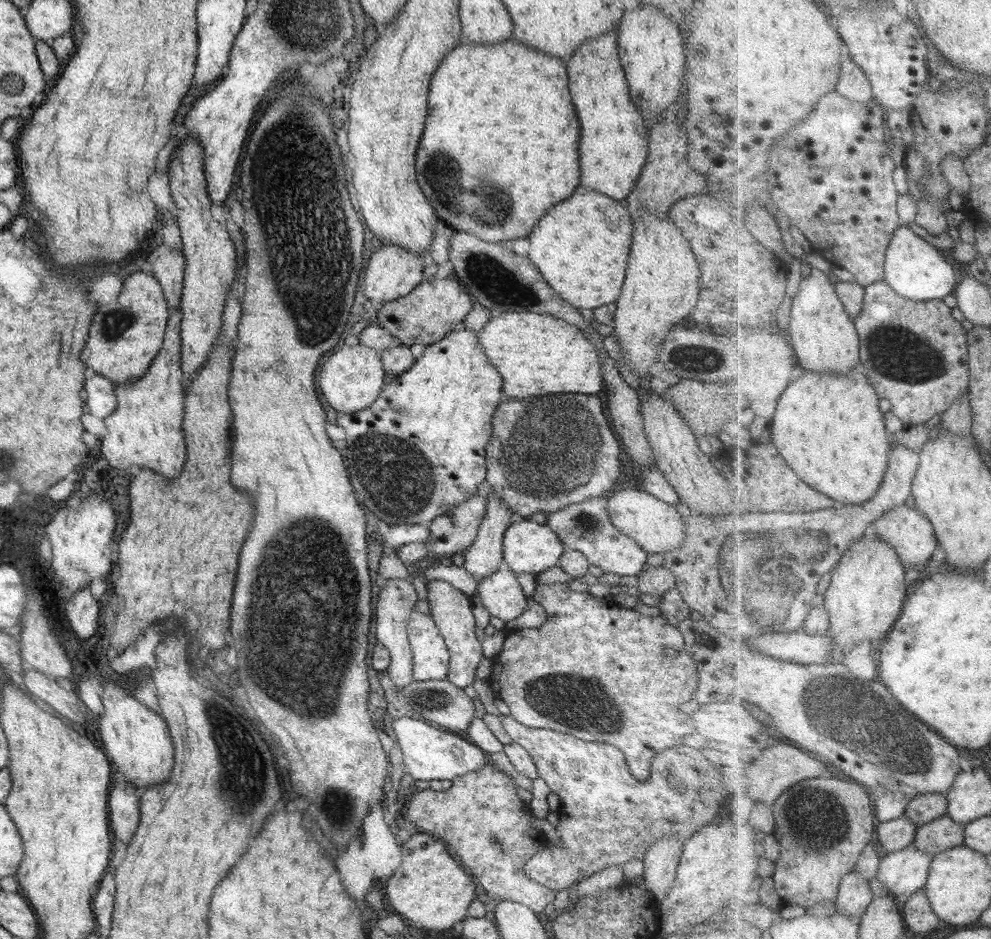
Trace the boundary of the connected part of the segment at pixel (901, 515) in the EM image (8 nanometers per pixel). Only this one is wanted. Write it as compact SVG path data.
M902 505L894 507L884 517L877 520L875 526L877 536L886 539L888 543L892 543L898 549L898 553L902 557L902 563L906 565L907 569L925 570L934 558L936 550L940 548L937 528L930 520L930 517L922 513L916 506Z

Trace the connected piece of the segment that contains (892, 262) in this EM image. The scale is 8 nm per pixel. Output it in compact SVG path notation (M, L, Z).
M906 225L896 230L896 234L892 238L886 267L887 275L884 281L890 283L900 295L912 300L945 299L954 294L954 290L957 290L960 284L956 266L946 260L946 256L940 252L940 249L930 242L926 242L924 238L920 238L912 228L908 228Z

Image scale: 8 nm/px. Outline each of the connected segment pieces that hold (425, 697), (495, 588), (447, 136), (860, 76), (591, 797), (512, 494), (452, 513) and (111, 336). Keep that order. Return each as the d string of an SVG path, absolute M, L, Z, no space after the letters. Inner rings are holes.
M426 680L412 681L408 687L400 689L401 696L406 708L412 710L410 714L414 717L422 718L428 721L434 727L443 731L453 732L457 735L464 735L472 719L475 717L475 706L462 688L458 688L445 680Z
M512 570L492 572L478 580L476 593L491 616L506 623L518 618L528 607L528 597Z
M512 39L487 45L462 41L456 48L446 53L430 80L426 132L422 134L415 160L418 186L425 198L430 201L439 220L443 220L446 225L456 231L472 234L480 240L491 243L500 243L502 240L511 242L528 237L532 232L532 226L538 224L538 220L546 214L550 206L574 195L580 184L580 156L578 156L580 123L574 104L572 104L572 98L570 98L570 92L568 92L568 80L567 70L562 60L554 56L546 56L544 52L534 50L534 47L530 45Z
M847 54L844 62L844 74L840 79L838 91L854 101L874 101L874 85L866 71L856 63L852 54Z
M510 715L499 717L513 743L532 756L538 777L546 782L551 792L557 794L562 802L559 813L563 821L555 828L562 845L546 842L538 849L538 854L524 864L524 875L550 890L557 892L574 886L574 882L580 882L608 866L623 866L630 860L643 860L654 842L674 837L683 841L689 839L715 821L720 812L737 808L737 788L732 785L732 778L722 774L702 752L694 748L684 752L684 748L678 750L673 747L656 753L651 759L648 777L642 782L630 774L623 752L613 745L585 742L564 732L526 727Z
M551 394L548 396L534 396L528 400L508 400L508 402L500 402L494 416L492 416L492 434L488 444L486 445L486 470L485 480L490 483L491 490L494 494L498 494L502 500L508 504L510 512L529 518L536 512L558 512L566 506L574 503L584 502L585 500L605 496L615 490L617 483L623 477L622 471L622 453L623 447L616 440L614 432L608 428L608 420L604 416L602 410L602 400L598 400L596 395L588 396L588 394Z
M476 493L464 502L450 507L427 526L430 530L428 552L432 558L451 557L463 552L476 539L478 527L486 516L486 496Z
M136 271L130 274L123 280L122 290L120 290L118 297L106 304L104 308L100 306L100 310L96 312L96 316L92 320L86 348L80 354L82 362L95 372L94 376L88 378L86 384L84 384L87 396L85 402L86 411L102 419L114 412L114 409L118 406L118 400L116 400L116 395L114 395L115 385L135 381L148 372L148 367L152 364L154 357L157 356L164 341L170 313L158 279L154 278L152 273L144 271Z

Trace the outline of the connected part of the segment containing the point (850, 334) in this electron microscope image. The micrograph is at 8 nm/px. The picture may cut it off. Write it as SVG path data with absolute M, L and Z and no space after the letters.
M814 268L809 277L803 278L797 296L794 298L792 315L787 334L793 339L798 358L804 368L824 374L848 374L852 368L861 363L861 334L855 318L848 312L846 303L838 295L837 285L829 274Z

